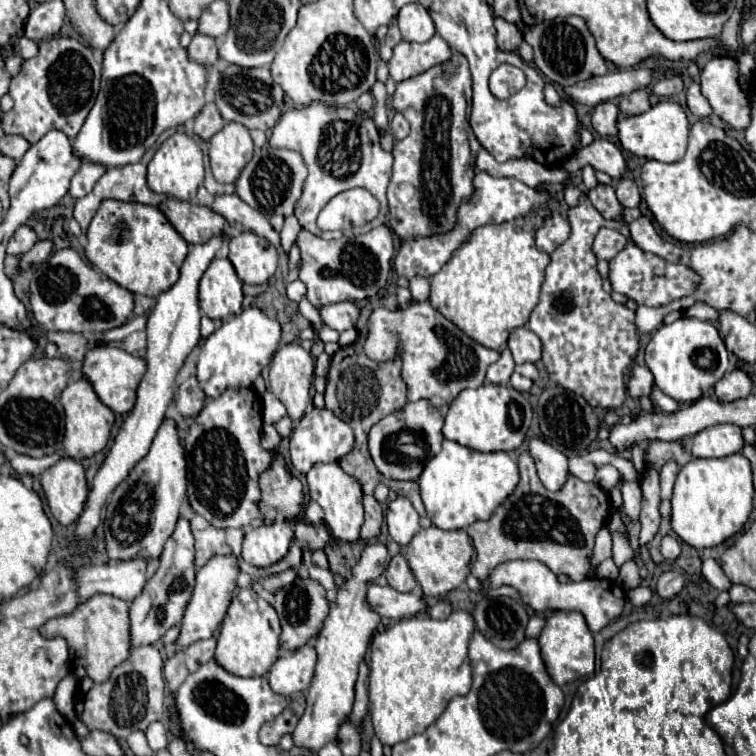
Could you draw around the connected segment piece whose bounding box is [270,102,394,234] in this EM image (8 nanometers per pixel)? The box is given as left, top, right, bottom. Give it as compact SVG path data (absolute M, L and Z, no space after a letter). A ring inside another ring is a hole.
M312 102L310 106L284 112L278 124L272 128L270 146L300 152L308 168L302 196L294 208L302 228L316 234L316 216L320 208L324 208L326 202L338 192L348 188L366 188L380 200L382 206L386 206L386 188L392 176L390 172L394 158L390 152L380 148L380 136L376 130L372 130L372 126L374 122L366 114L362 116L360 112L354 112L346 106L326 106L322 102Z

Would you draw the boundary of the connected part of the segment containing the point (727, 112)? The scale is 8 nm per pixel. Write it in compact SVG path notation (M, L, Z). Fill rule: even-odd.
M716 56L702 68L700 86L716 116L734 130L746 130L750 126L750 100L742 92L738 76L740 70L734 58Z

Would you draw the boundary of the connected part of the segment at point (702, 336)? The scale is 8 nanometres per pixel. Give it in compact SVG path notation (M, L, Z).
M682 316L654 332L646 346L646 366L654 376L654 384L666 396L682 404L692 404L724 376L728 368L728 352L712 322Z

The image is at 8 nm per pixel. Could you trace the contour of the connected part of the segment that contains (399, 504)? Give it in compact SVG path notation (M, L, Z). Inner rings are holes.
M398 496L388 504L386 524L392 540L398 542L400 546L406 546L420 530L420 516L408 498Z

